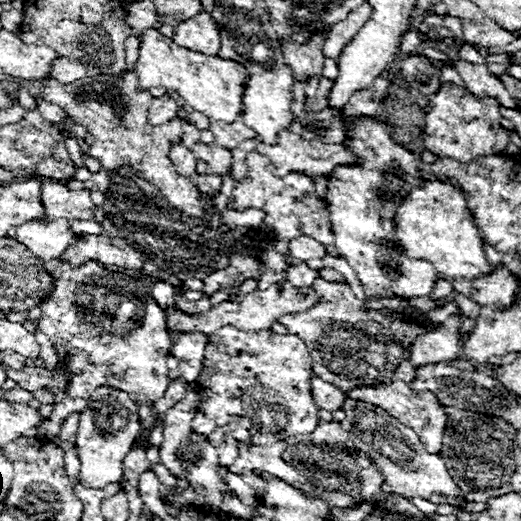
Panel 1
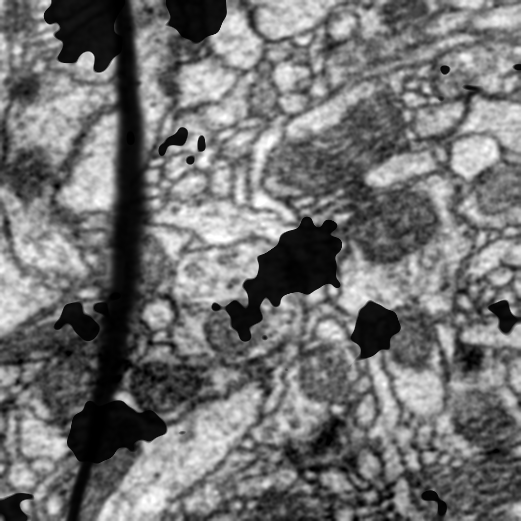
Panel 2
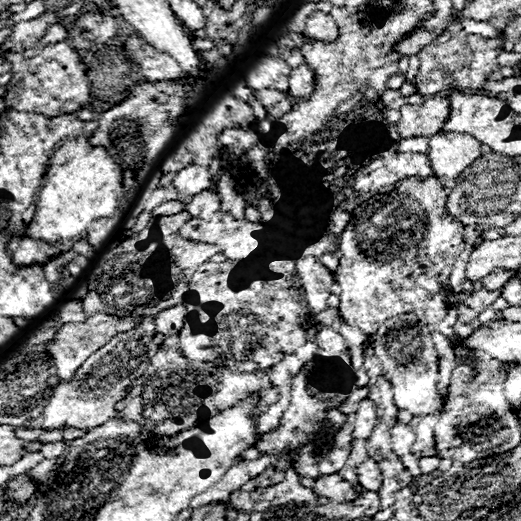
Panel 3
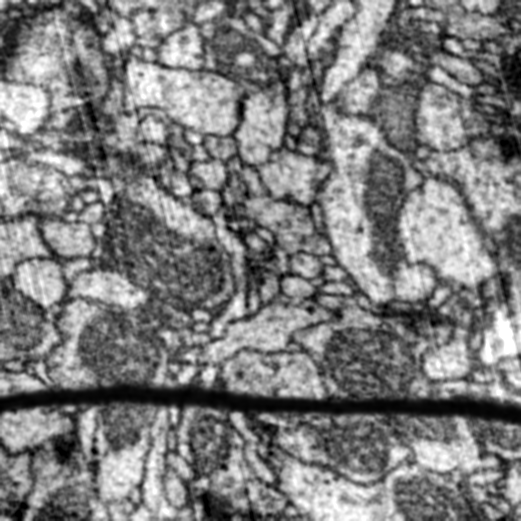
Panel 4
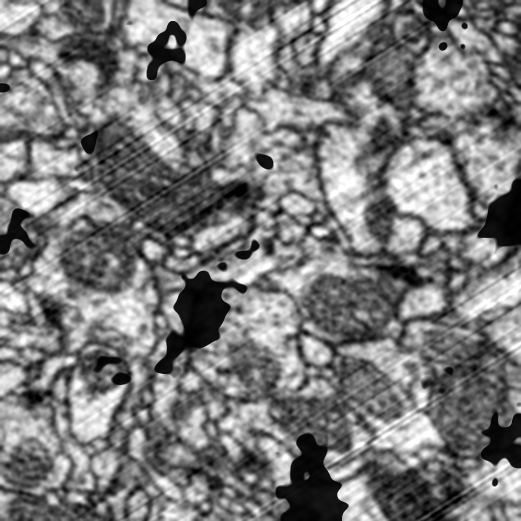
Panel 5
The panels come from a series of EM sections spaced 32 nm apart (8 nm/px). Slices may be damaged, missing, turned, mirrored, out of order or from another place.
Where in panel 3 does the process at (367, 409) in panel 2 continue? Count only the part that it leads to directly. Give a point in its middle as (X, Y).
(366, 414)

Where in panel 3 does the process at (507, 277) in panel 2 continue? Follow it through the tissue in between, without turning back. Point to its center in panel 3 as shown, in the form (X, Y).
(492, 282)

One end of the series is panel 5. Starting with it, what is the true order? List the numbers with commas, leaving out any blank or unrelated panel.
5, 1, 3, 4, 2

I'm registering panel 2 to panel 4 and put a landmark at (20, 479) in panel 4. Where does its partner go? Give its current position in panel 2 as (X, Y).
(520, 380)

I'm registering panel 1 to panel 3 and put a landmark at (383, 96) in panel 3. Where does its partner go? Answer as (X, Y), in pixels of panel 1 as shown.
(107, 178)

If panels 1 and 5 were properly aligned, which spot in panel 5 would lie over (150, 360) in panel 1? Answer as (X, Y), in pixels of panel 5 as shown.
(139, 317)

